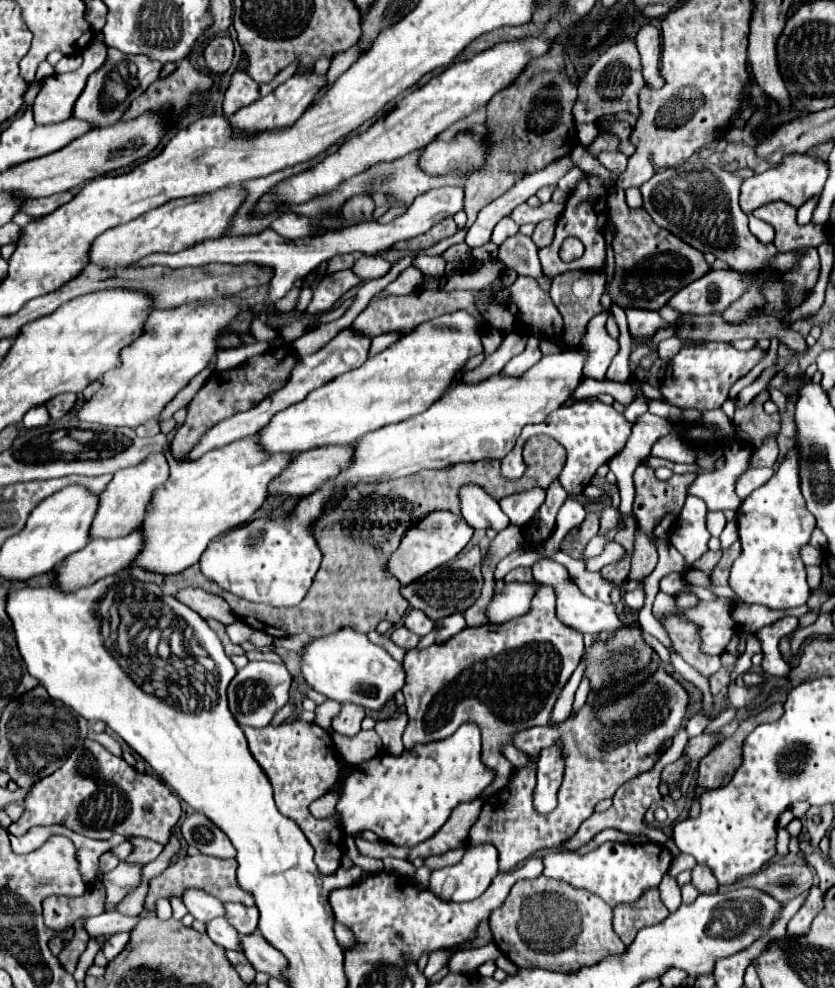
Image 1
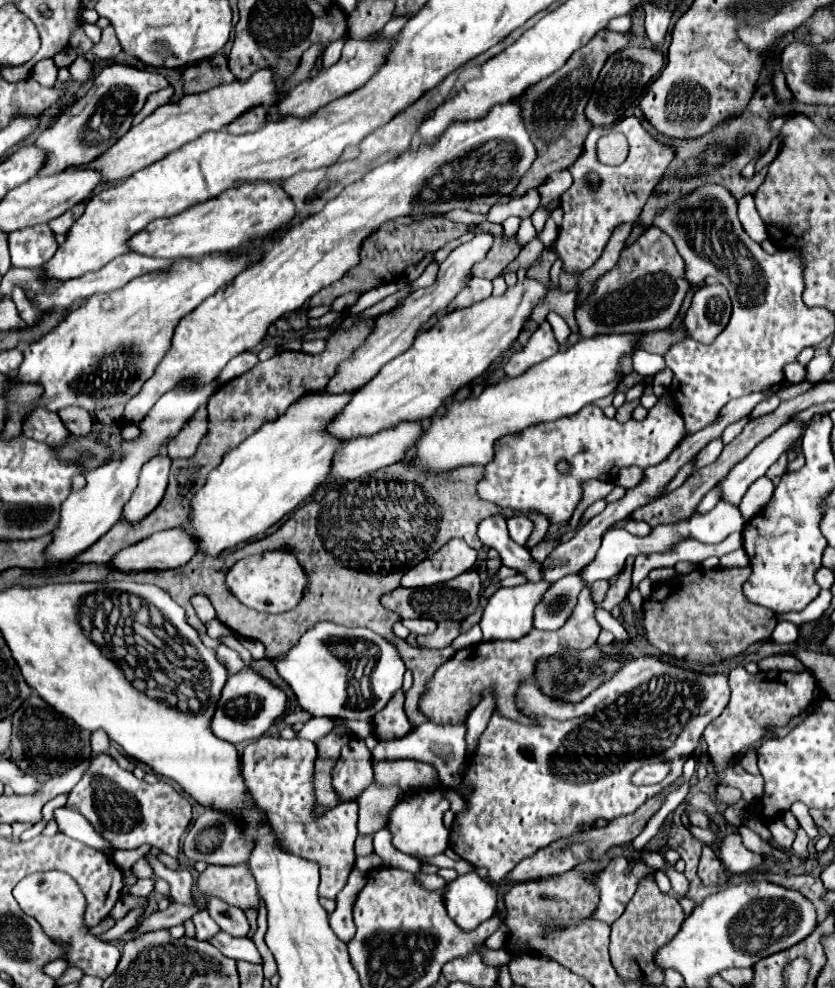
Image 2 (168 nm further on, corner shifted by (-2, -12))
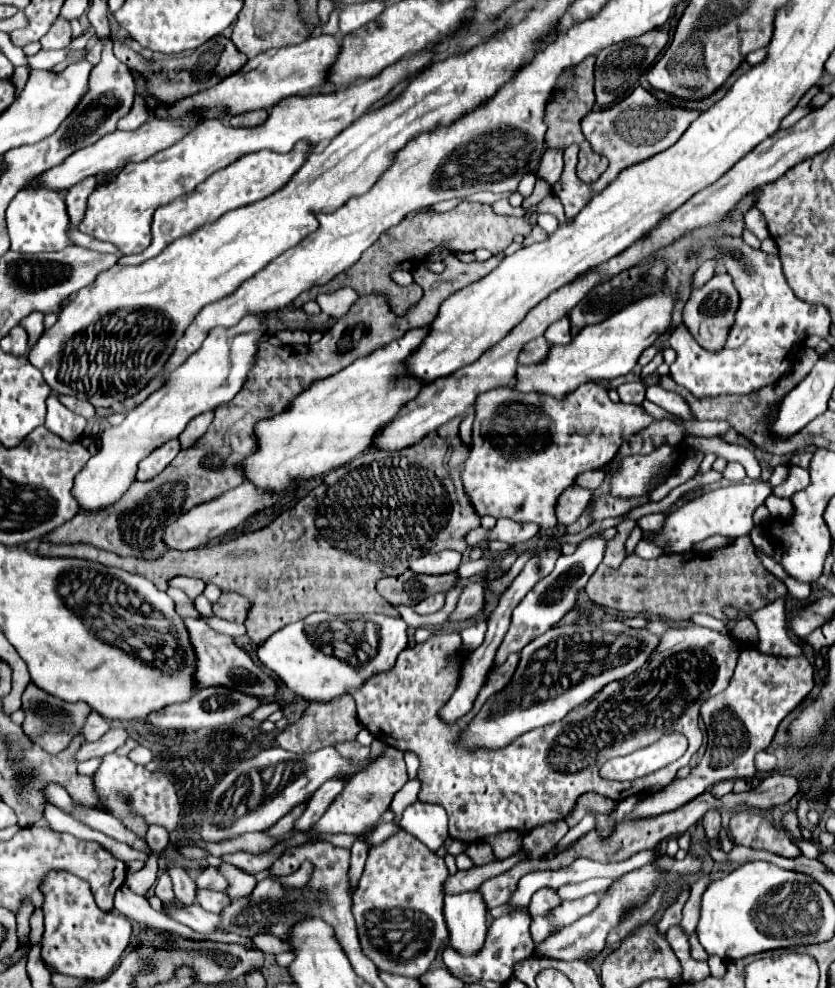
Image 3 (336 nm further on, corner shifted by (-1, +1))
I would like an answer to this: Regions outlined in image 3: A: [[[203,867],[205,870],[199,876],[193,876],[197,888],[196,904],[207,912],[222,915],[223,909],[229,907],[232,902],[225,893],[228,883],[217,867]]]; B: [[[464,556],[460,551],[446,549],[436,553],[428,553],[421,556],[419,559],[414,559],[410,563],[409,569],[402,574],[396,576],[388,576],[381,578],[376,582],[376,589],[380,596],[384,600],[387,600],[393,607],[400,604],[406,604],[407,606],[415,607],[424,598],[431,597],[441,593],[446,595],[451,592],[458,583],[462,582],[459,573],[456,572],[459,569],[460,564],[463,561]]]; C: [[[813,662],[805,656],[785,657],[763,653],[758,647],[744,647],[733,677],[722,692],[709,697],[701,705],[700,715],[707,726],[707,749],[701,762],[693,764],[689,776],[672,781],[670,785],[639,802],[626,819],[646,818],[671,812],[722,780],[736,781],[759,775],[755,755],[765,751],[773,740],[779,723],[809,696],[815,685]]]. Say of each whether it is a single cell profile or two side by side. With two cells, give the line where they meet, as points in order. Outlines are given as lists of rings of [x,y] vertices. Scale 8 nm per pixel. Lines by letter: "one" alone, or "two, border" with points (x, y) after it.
A: two, border (197, 889), (208, 888), (224, 891)
B: two, border (409, 569), (417, 573), (430, 574), (455, 572)
C: one

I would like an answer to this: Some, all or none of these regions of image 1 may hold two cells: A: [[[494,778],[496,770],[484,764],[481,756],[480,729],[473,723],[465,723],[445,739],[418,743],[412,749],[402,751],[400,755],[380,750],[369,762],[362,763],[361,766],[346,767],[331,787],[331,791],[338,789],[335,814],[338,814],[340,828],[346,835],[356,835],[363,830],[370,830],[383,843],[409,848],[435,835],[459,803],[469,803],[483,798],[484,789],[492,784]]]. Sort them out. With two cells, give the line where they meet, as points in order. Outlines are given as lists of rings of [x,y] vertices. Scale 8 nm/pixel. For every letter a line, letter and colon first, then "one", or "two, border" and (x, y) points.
A: one

